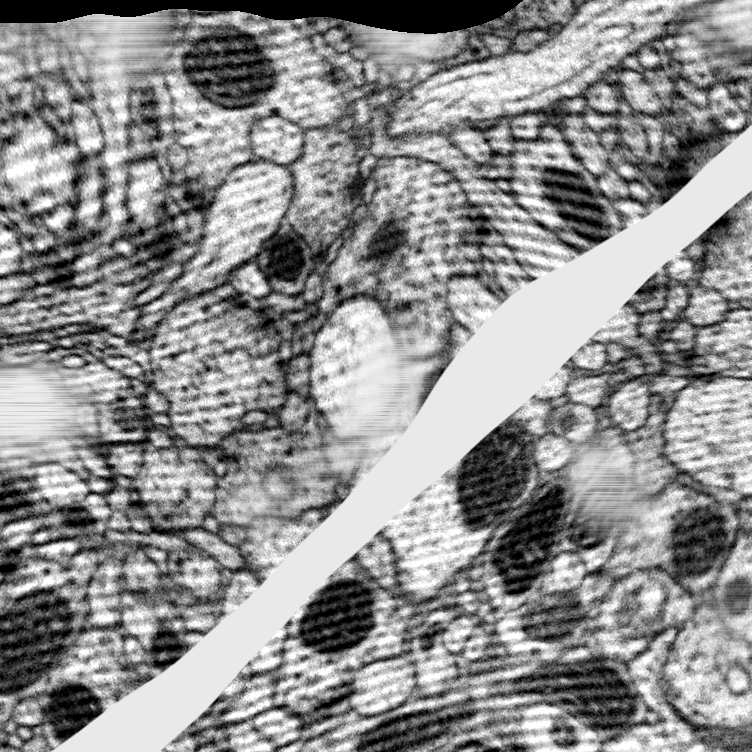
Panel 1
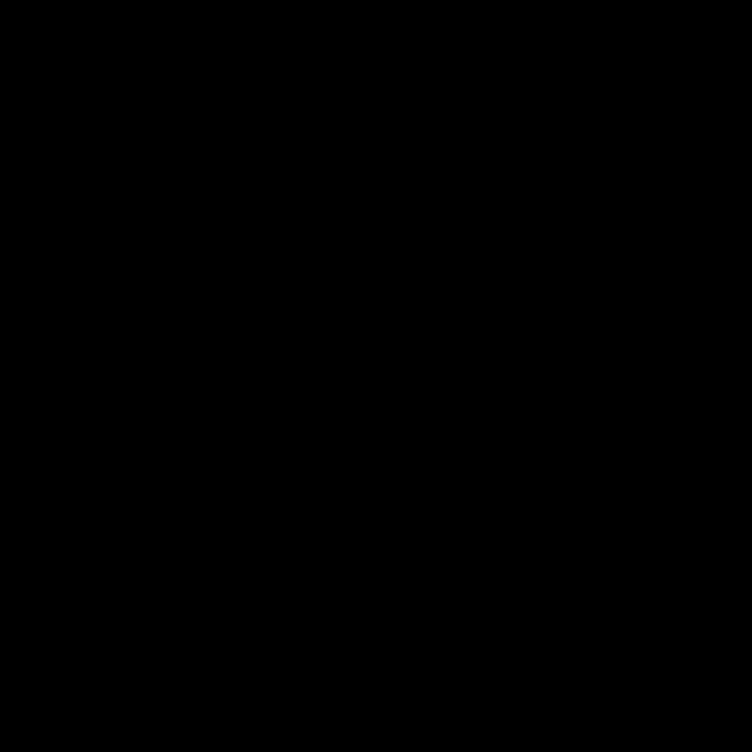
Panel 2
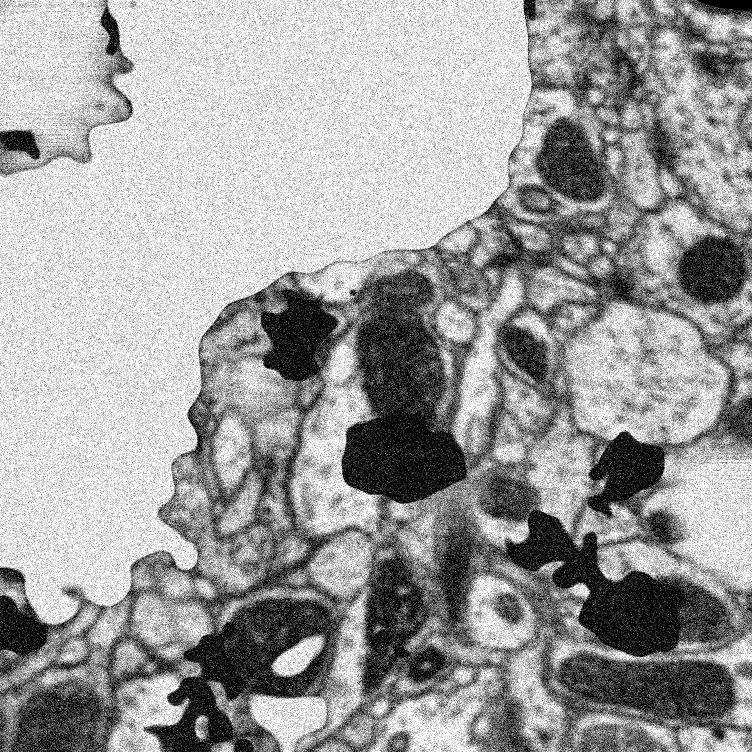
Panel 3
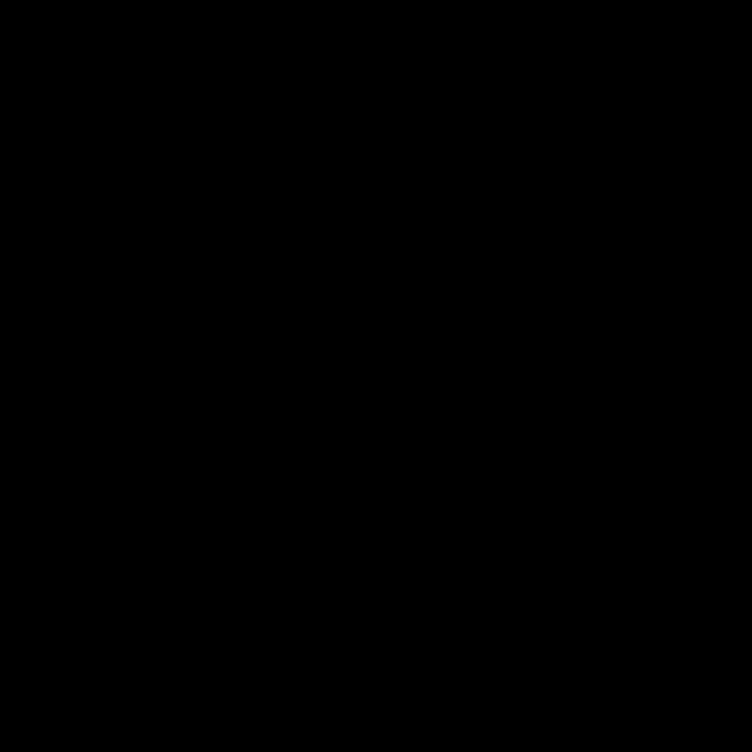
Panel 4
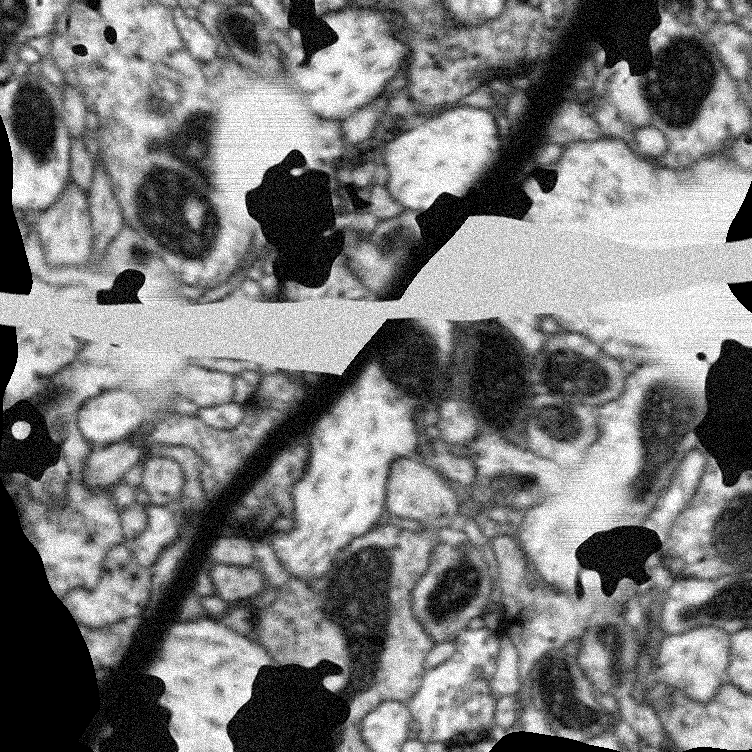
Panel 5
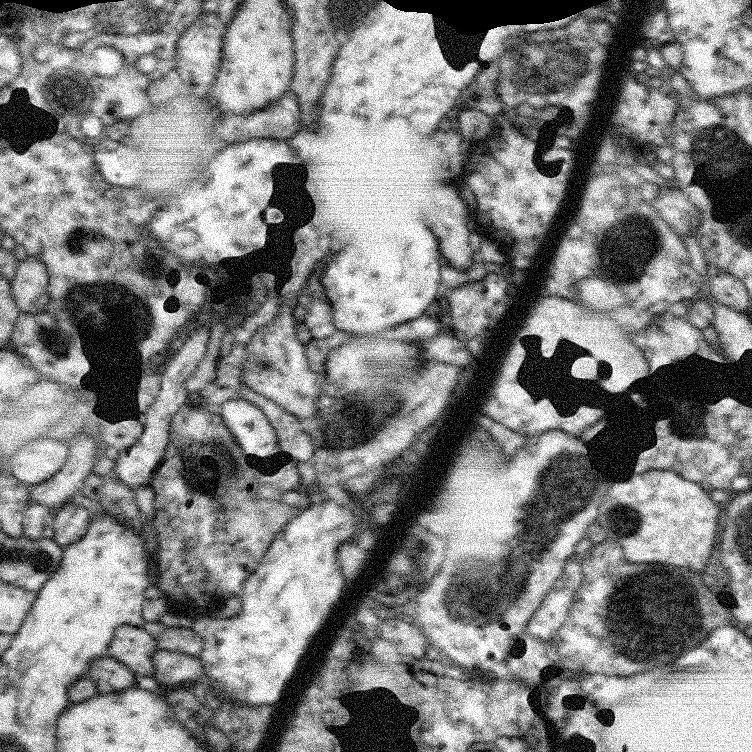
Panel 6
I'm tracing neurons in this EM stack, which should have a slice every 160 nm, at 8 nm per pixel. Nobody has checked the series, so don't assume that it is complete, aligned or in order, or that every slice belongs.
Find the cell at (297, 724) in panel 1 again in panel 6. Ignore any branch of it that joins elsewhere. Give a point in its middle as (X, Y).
(172, 668)

